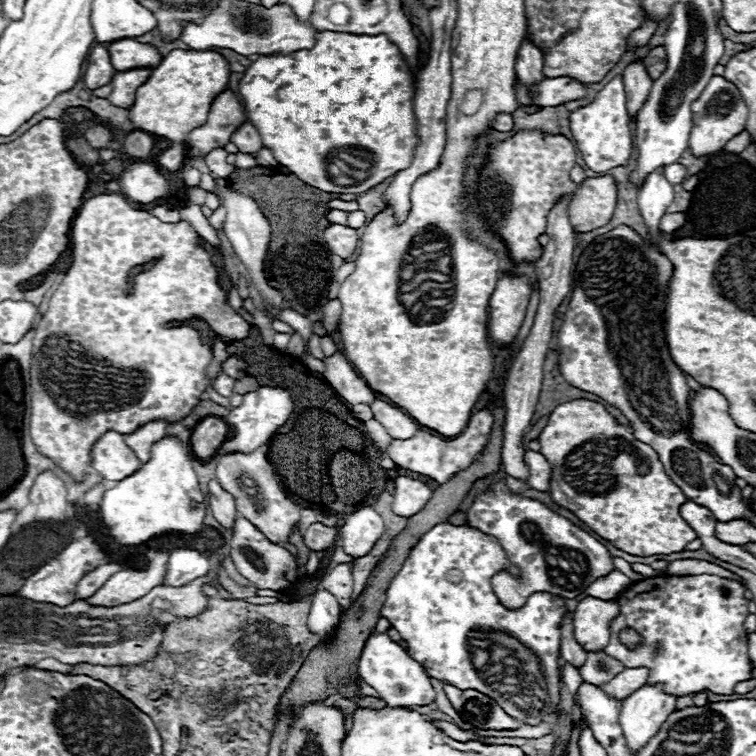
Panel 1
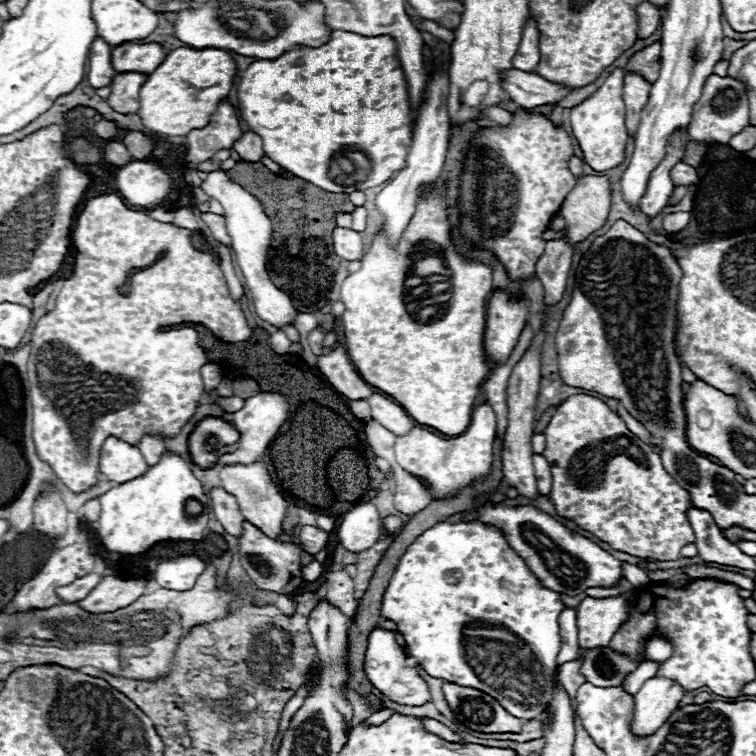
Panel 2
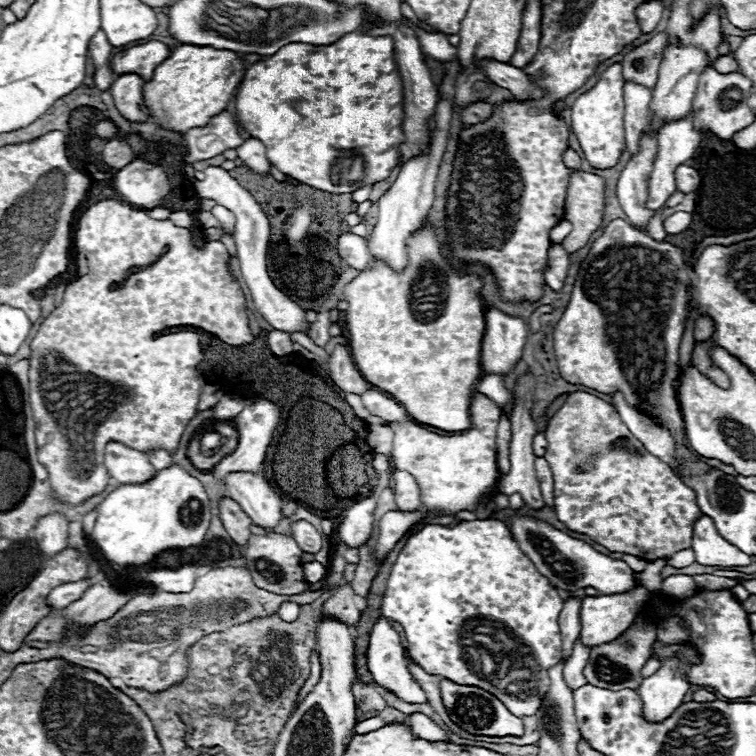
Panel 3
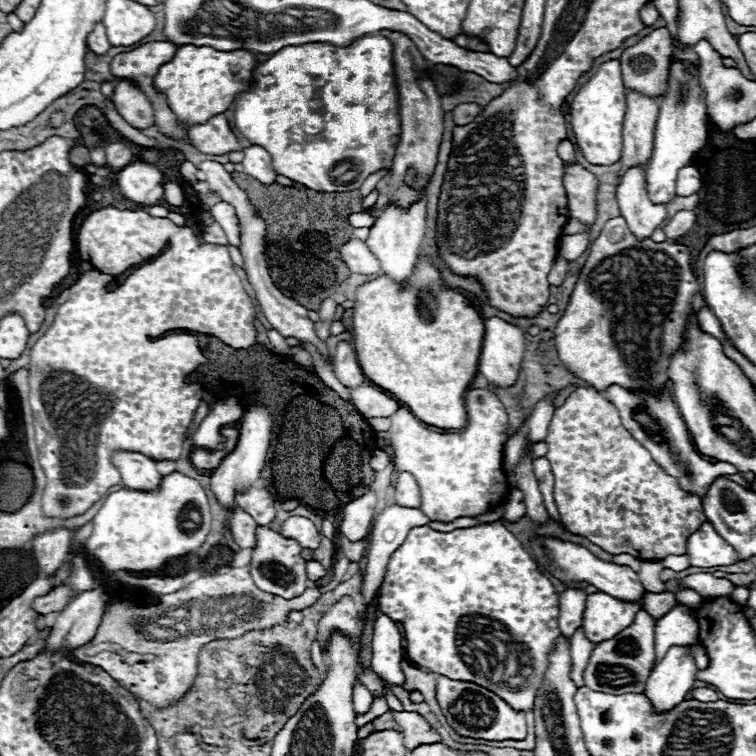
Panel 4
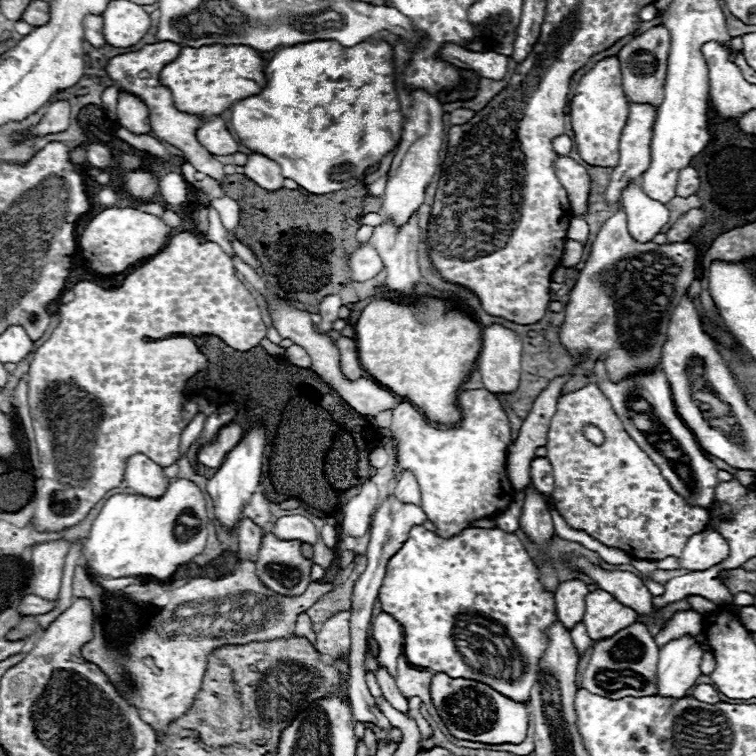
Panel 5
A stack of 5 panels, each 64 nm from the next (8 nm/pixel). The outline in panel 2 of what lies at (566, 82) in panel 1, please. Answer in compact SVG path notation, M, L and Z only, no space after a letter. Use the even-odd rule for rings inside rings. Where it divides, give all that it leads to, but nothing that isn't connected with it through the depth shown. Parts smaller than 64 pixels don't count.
M510 68L504 74L502 86L508 90L512 100L522 108L556 104L566 94L570 94L568 88L562 88L558 84L542 80L536 74L528 74L528 72L522 72L522 70L516 70L516 68Z

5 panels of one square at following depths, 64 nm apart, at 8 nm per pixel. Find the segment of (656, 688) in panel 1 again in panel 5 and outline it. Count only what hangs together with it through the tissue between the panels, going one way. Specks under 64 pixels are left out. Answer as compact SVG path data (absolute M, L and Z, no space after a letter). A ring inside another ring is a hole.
M692 636L670 640L660 648L658 696L682 698L696 684L702 662L702 644Z

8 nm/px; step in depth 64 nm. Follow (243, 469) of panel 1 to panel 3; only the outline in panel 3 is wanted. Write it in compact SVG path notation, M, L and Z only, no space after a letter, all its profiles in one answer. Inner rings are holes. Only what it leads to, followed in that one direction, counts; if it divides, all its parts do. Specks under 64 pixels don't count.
M228 474L226 492L256 526L272 530L282 516L282 500L274 494L268 480L260 474Z

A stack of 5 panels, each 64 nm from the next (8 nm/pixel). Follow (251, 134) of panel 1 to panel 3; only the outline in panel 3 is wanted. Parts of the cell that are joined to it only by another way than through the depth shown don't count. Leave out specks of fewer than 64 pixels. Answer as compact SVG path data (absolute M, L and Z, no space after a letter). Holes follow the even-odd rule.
M248 138L242 146L236 148L236 152L238 152L240 160L244 162L244 166L248 166L252 172L262 174L262 176L270 174L270 162L266 158L266 148L260 140Z

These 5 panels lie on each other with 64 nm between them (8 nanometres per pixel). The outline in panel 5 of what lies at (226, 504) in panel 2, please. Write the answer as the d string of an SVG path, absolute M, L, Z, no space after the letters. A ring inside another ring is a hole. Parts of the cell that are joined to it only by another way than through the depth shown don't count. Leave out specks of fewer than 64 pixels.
M248 518L240 520L240 524L238 524L238 552L240 554L254 558L260 550L262 538L264 538L264 530L260 526L256 526Z

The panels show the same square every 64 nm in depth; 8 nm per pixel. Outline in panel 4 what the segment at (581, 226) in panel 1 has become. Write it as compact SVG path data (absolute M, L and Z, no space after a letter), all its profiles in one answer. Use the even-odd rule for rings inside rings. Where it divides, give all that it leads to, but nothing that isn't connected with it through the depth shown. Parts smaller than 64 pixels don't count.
M564 164L564 170L570 218L592 226L596 218L596 178L580 164ZM588 232L576 234L576 236L562 236L560 240L560 254L568 262L574 262L576 258L580 258L586 248L588 248Z

